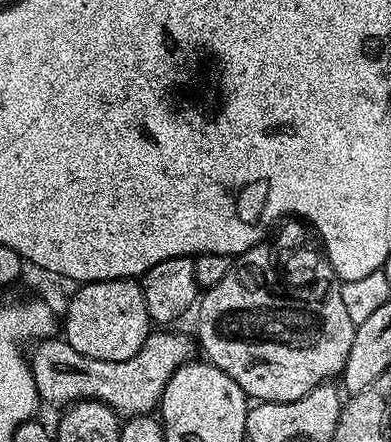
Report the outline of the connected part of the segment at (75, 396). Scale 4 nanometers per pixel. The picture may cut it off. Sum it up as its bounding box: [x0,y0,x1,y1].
[29,329,197,419]

